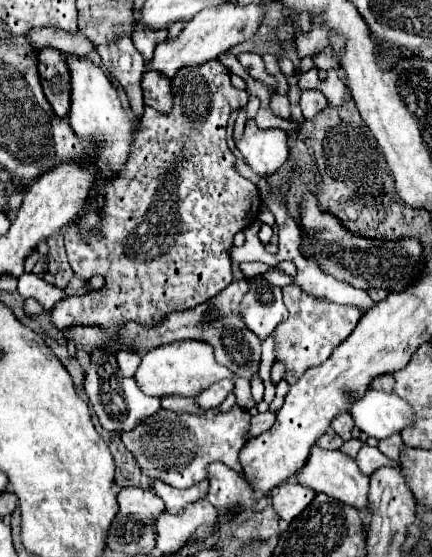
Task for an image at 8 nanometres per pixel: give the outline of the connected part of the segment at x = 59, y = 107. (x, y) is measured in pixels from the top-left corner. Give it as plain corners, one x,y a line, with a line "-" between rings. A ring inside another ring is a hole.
54,48
38,50
36,58
44,96
48,98
56,116
66,118
70,110
70,70
66,68
66,58

